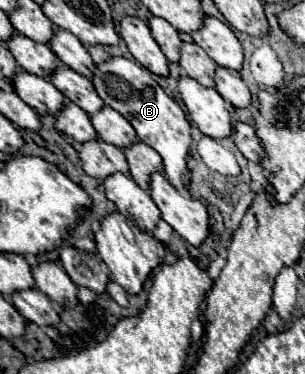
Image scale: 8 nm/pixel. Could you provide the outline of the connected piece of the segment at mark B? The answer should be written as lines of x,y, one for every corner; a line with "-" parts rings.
110,58
108,62
102,62
96,66
92,84
98,92
98,96
106,102
106,106
120,112
136,130
140,142
152,146
164,160
164,174
176,186
178,190
186,188
186,156
190,154
192,134
190,124
186,120
184,110
178,106
176,100
172,100
162,86
152,78
152,72
148,72
144,66
130,62
126,58

